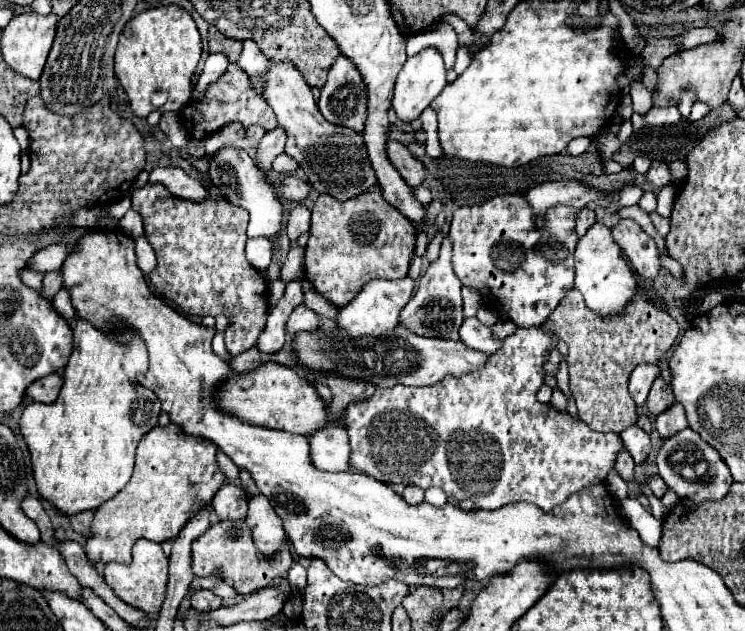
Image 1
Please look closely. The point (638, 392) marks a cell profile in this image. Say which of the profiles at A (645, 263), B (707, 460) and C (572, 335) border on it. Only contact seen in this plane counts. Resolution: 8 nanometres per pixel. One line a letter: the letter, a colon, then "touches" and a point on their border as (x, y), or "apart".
A: apart
B: apart
C: touches (628, 380)

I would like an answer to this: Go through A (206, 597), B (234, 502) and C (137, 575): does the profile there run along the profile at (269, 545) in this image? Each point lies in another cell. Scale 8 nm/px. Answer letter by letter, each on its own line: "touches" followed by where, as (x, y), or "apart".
A: apart
B: touches (247, 508)
C: apart

